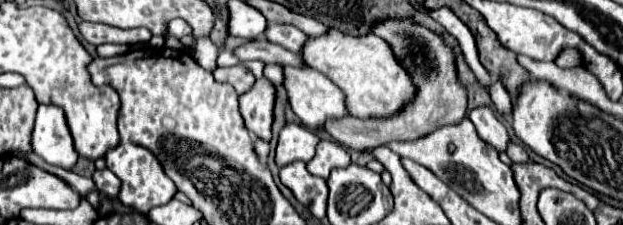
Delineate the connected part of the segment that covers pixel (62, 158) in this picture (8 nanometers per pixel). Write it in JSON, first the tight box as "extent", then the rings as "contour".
{"extent":[31,104,79,170],"contour":[[[39,104],[31,146],[47,164],[61,166],[65,170],[71,170],[79,158],[73,148],[65,114],[53,104]]]}

